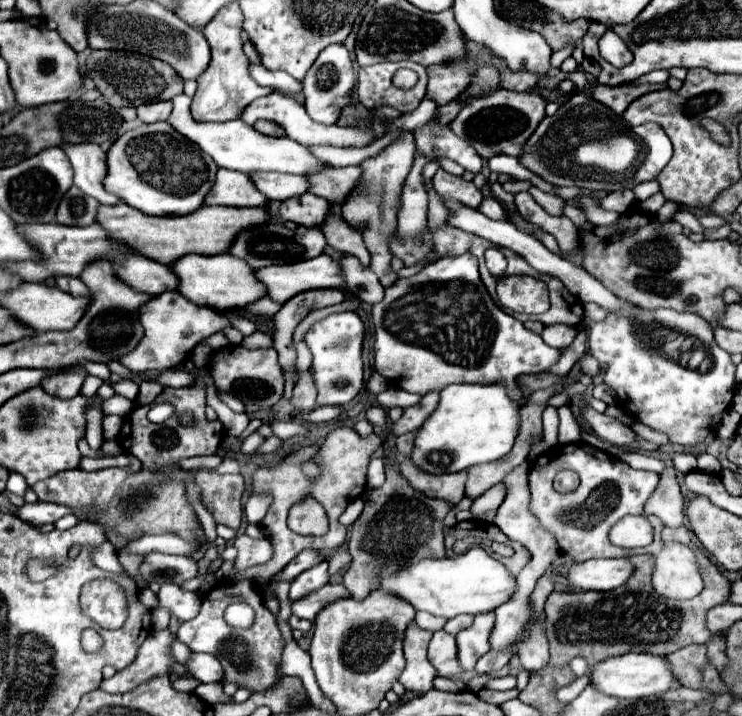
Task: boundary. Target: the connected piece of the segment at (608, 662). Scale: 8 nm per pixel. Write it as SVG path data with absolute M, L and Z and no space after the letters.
M625 653L621 657L611 657L595 665L595 669L589 673L591 683L597 685L601 693L619 697L619 699L637 699L637 697L651 697L661 695L669 689L679 689L681 683L671 673L667 657L657 657L653 653Z

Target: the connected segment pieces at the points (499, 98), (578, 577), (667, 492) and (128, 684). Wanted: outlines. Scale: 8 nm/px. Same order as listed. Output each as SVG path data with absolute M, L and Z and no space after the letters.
M495 89L487 95L469 97L457 117L451 121L451 127L459 137L471 139L473 147L483 159L489 159L499 153L519 157L525 141L533 135L533 131L545 117L545 105L547 101L537 91L517 93L507 89Z
M627 557L621 559L589 559L575 563L569 569L569 581L573 587L585 591L611 591L625 585L633 575L633 563Z
M669 467L659 481L657 491L649 497L645 505L647 515L657 515L669 527L685 525L685 507L683 495L679 493L679 483L675 479L675 471Z
M169 629L151 633L141 645L137 659L123 671L117 671L111 679L105 679L101 683L101 689L107 693L127 693L157 675L169 675L173 665L177 663L169 653L173 637L175 635Z

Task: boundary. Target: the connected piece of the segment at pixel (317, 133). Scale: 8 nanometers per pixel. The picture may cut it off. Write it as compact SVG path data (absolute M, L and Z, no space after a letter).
M273 91L265 97L259 97L255 99L241 115L241 119L249 125L253 125L255 121L259 119L269 119L269 121L275 121L277 125L281 125L287 133L287 137L303 143L303 145L335 145L335 147L365 147L369 143L375 141L375 135L369 127L339 127L339 125L321 125L317 121L313 121L303 103L299 103L295 97L291 95L285 95L281 91Z

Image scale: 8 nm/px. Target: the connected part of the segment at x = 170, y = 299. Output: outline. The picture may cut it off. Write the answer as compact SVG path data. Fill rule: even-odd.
M165 291L157 297L153 297L147 305L141 307L141 317L139 319L141 319L141 325L145 329L145 337L131 353L127 353L119 359L125 367L129 367L135 373L149 371L149 369L167 369L171 365L177 365L177 363L185 361L191 355L193 347L201 339L225 329L227 325L233 325L243 335L251 335L257 329L257 325L249 319L237 319L235 323L229 323L215 309L193 305L193 301L189 301L187 297L181 297L181 293L177 293L177 291Z

